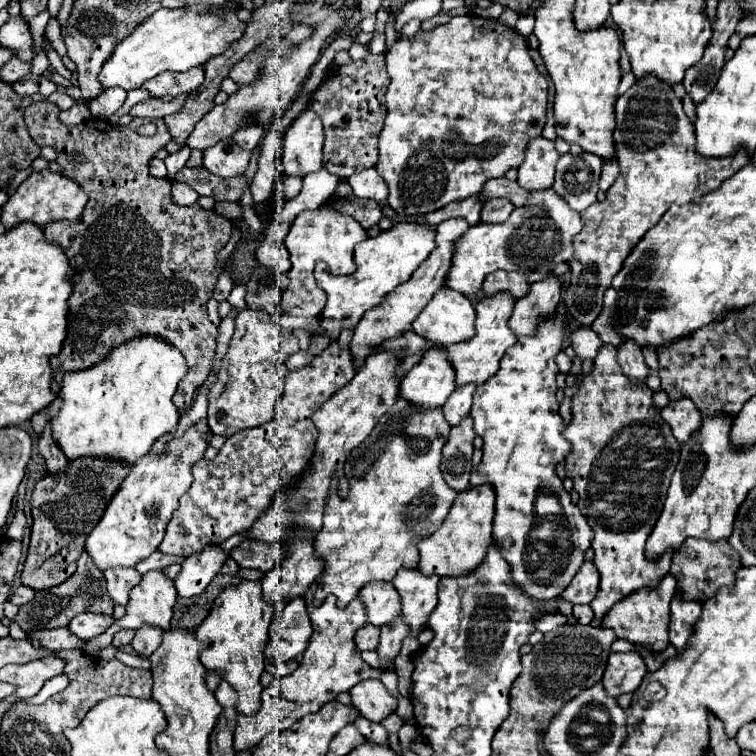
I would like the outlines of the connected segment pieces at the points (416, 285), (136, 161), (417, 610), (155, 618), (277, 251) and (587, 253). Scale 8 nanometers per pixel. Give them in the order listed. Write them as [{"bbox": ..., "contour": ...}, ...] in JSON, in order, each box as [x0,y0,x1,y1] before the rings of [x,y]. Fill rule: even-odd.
[{"bbox":[351,217,469,369],"contour":[[[455,217],[455,219],[447,219],[447,221],[439,223],[437,225],[437,247],[425,259],[425,263],[419,265],[419,269],[415,271],[415,275],[411,275],[411,279],[407,283],[403,283],[395,291],[391,291],[391,295],[387,295],[379,307],[373,307],[363,315],[363,319],[359,321],[359,325],[353,331],[353,341],[351,341],[351,351],[355,353],[357,369],[361,367],[365,357],[371,355],[371,349],[375,345],[411,329],[413,319],[431,301],[435,291],[443,287],[443,279],[447,279],[447,271],[451,269],[451,255],[455,251],[455,239],[459,239],[459,235],[463,235],[463,231],[467,231],[467,229],[469,229],[469,223],[463,217]]]},{"bbox":[25,101,233,411],"contour":[[[35,101],[25,111],[25,123],[31,139],[43,147],[51,145],[57,149],[57,163],[63,167],[63,175],[79,183],[89,199],[89,205],[81,213],[81,217],[73,221],[53,221],[43,229],[45,239],[57,243],[69,259],[73,269],[73,293],[69,297],[69,325],[67,339],[63,341],[61,353],[53,355],[51,367],[55,371],[79,371],[87,369],[111,351],[111,347],[131,339],[133,335],[159,335],[173,343],[189,363],[189,373],[179,383],[177,393],[173,395],[173,403],[179,411],[187,411],[193,405],[197,389],[207,379],[217,347],[219,327],[211,323],[207,315],[207,299],[213,295],[219,267],[217,267],[217,251],[225,247],[233,233],[233,223],[215,211],[205,211],[197,203],[189,207],[175,205],[171,199],[171,181],[157,179],[149,173],[149,163],[155,157],[155,151],[165,147],[171,141],[171,135],[163,123],[163,119],[143,119],[133,117],[131,125],[111,125],[107,119],[89,119],[79,125],[65,125],[59,119],[61,109],[51,101]],[[143,123],[155,123],[157,133],[151,137],[143,137],[137,129]],[[81,151],[83,163],[71,165],[65,155]]]},{"bbox":[393,569,437,657],"contour":[[[419,569],[397,571],[393,585],[403,601],[403,619],[411,627],[411,635],[403,641],[399,657],[409,657],[417,647],[417,633],[427,627],[427,617],[437,605],[437,575],[419,575]]]},{"bbox":[85,567,177,657],"contour":[[[161,567],[161,569],[153,569],[153,571],[145,573],[143,579],[141,579],[141,583],[135,585],[135,587],[131,589],[131,593],[129,593],[129,603],[127,603],[127,613],[125,613],[125,617],[119,619],[117,623],[113,623],[103,635],[97,635],[95,639],[89,639],[89,641],[85,643],[85,651],[87,651],[87,653],[93,653],[93,657],[99,655],[103,647],[111,645],[113,635],[115,635],[121,627],[139,629],[141,625],[151,623],[151,625],[157,625],[157,627],[161,627],[161,629],[167,631],[167,629],[169,629],[171,615],[173,615],[173,605],[175,605],[175,601],[177,601],[175,583],[173,583],[173,579],[169,579],[169,577],[165,575],[165,567]]]},{"bbox":[257,221,291,275],"contour":[[[273,221],[257,249],[257,261],[263,267],[269,267],[281,275],[285,275],[291,269],[289,263],[289,251],[285,247],[285,237],[289,231],[289,223],[281,223],[281,221]]]},{"bbox":[565,75,751,325],"contour":[[[647,75],[647,79],[637,79],[629,91],[619,95],[615,103],[615,121],[615,153],[621,171],[617,181],[607,191],[607,199],[593,203],[581,213],[583,229],[573,239],[575,253],[569,259],[571,283],[565,293],[565,307],[569,315],[581,325],[591,325],[599,317],[599,311],[603,307],[603,293],[609,289],[611,279],[615,277],[635,243],[647,233],[647,229],[651,229],[661,219],[661,215],[669,209],[671,203],[687,203],[697,197],[703,197],[705,193],[719,187],[723,179],[731,177],[735,171],[751,163],[749,151],[745,147],[739,147],[729,157],[701,157],[695,151],[693,123],[683,111],[683,101],[675,95],[669,83],[659,83],[655,75]]]}]

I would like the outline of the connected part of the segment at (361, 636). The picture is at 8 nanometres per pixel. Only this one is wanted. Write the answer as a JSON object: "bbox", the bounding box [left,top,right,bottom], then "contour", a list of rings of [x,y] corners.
{"bbox":[355,625,379,651],"contour":[[[365,625],[355,633],[355,645],[359,651],[375,651],[379,645],[379,627]]]}

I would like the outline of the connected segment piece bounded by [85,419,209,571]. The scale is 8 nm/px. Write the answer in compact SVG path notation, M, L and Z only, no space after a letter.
M203 419L195 423L181 439L167 445L167 457L141 457L135 461L135 465L131 465L127 479L121 483L99 525L91 531L85 543L85 551L101 571L109 567L135 567L159 549L165 527L169 525L173 511L179 507L179 497L193 481L191 467L203 457L209 445L207 431L207 419Z

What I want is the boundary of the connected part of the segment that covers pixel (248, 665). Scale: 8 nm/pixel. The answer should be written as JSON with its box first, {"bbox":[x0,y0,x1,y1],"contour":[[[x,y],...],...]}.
{"bbox":[195,579,285,715],"contour":[[[243,579],[239,585],[227,587],[213,603],[207,619],[197,627],[195,635],[201,641],[199,659],[209,671],[221,671],[223,679],[231,683],[237,691],[237,711],[251,715],[261,707],[261,683],[259,677],[265,669],[265,649],[269,639],[269,625],[275,613],[279,613],[285,603],[267,603],[263,599],[261,579]]]}

